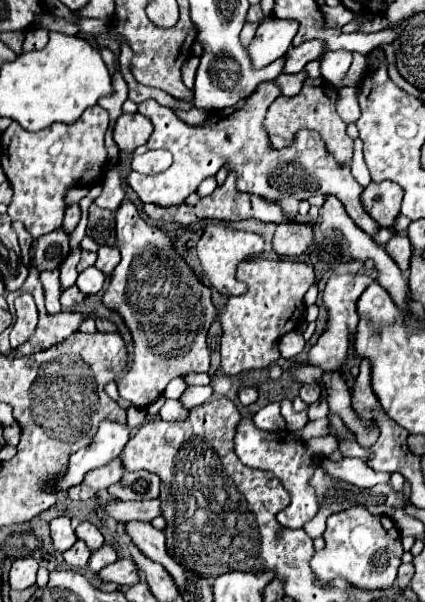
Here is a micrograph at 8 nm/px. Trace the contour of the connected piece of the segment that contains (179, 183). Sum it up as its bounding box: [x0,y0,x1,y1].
[124,84,378,236]

